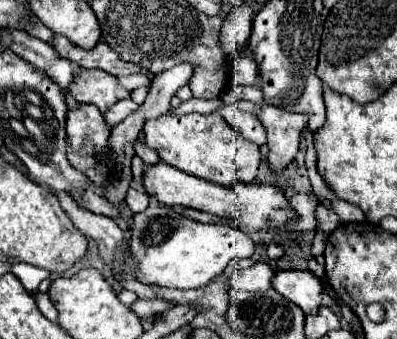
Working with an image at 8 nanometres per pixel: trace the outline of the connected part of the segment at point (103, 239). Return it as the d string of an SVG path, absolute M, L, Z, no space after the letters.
M44 186L46 190L50 190L52 194L58 194L58 202L62 206L62 210L68 214L68 218L72 220L72 224L76 226L76 230L80 230L86 238L92 238L98 242L98 250L102 254L102 258L112 264L112 256L114 256L114 248L118 248L122 244L122 236L124 232L112 222L112 218L108 216L96 216L88 210L80 210L80 206L76 206L76 202L72 202L72 198L68 198L66 192L58 192L52 190L50 186Z

